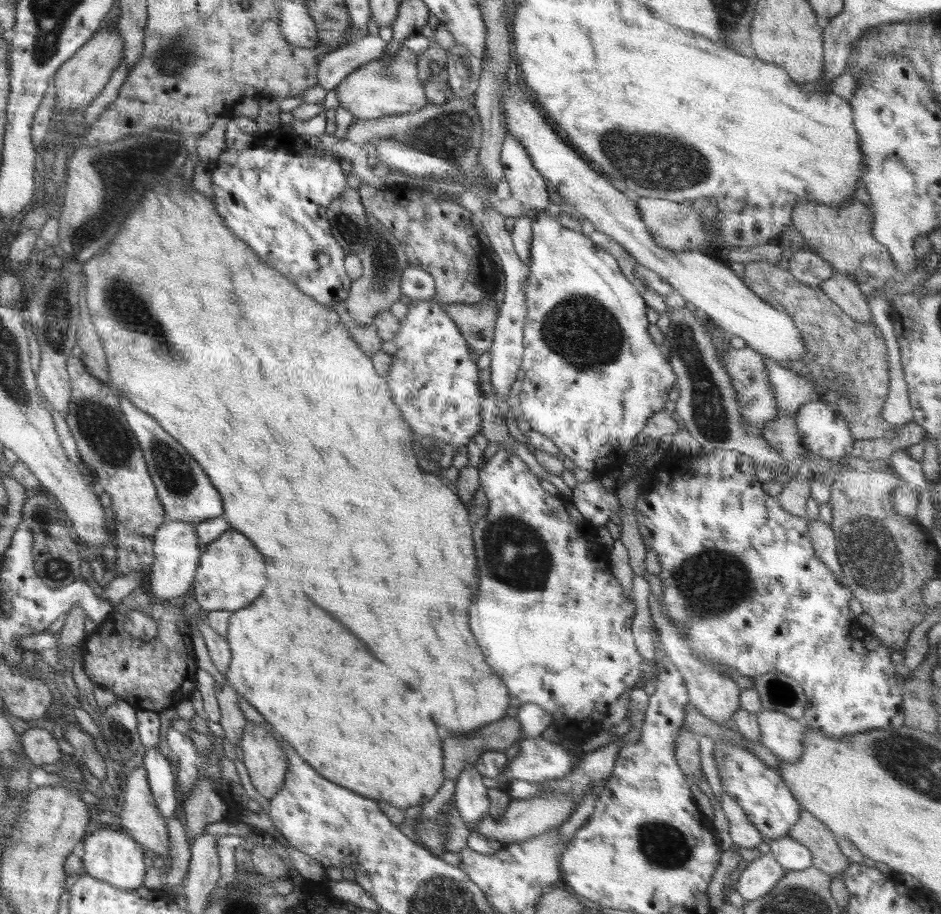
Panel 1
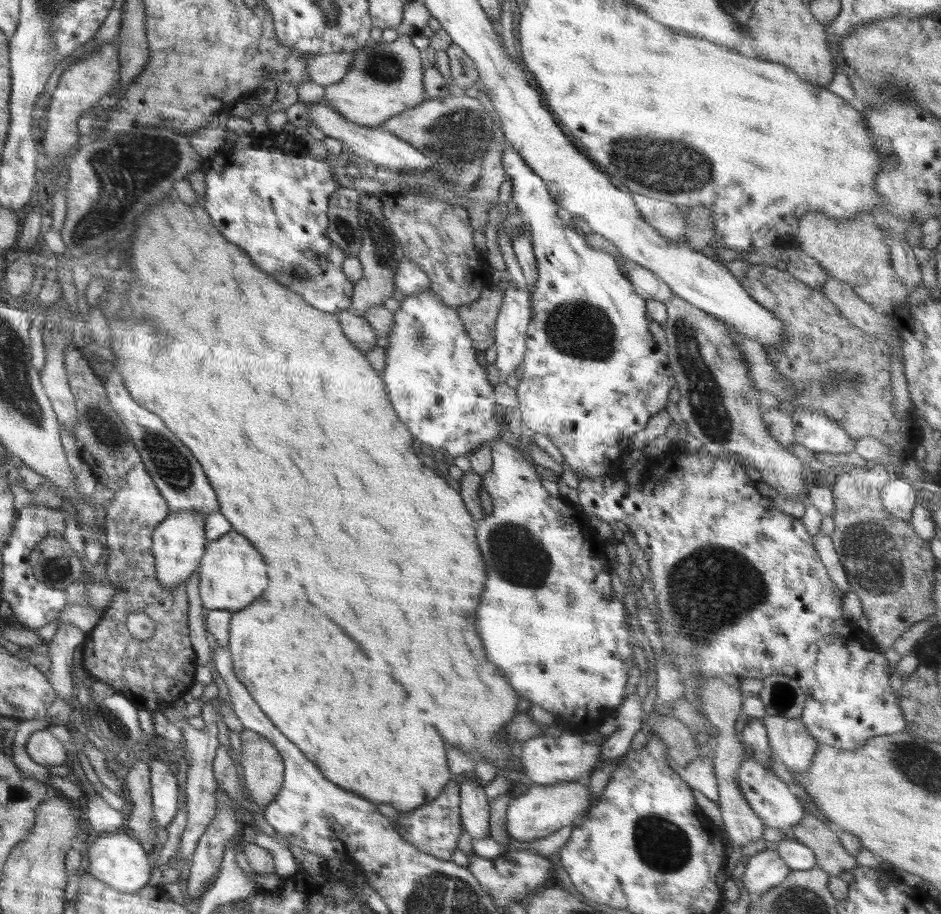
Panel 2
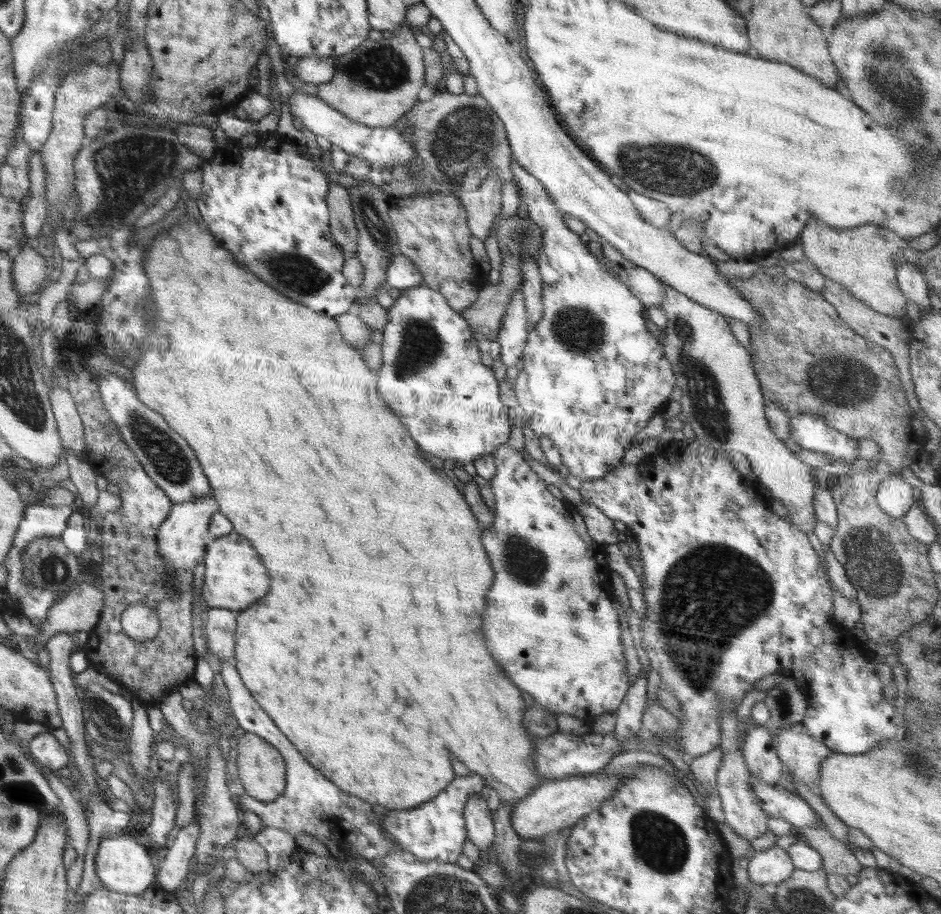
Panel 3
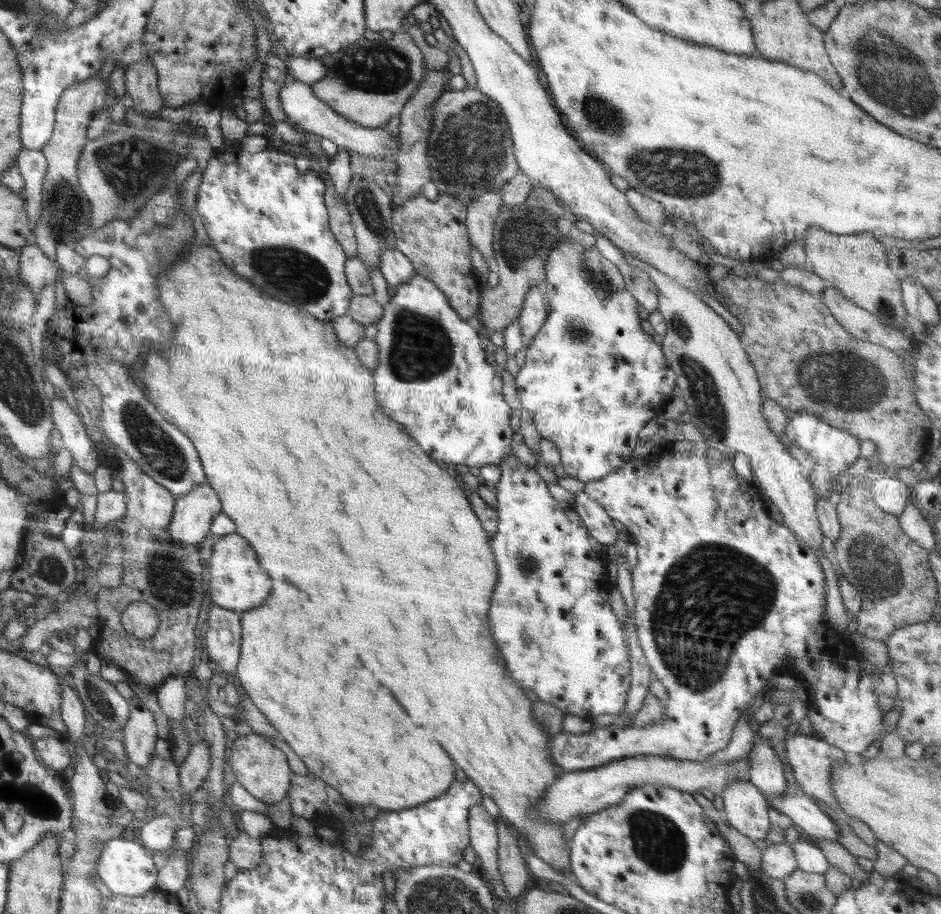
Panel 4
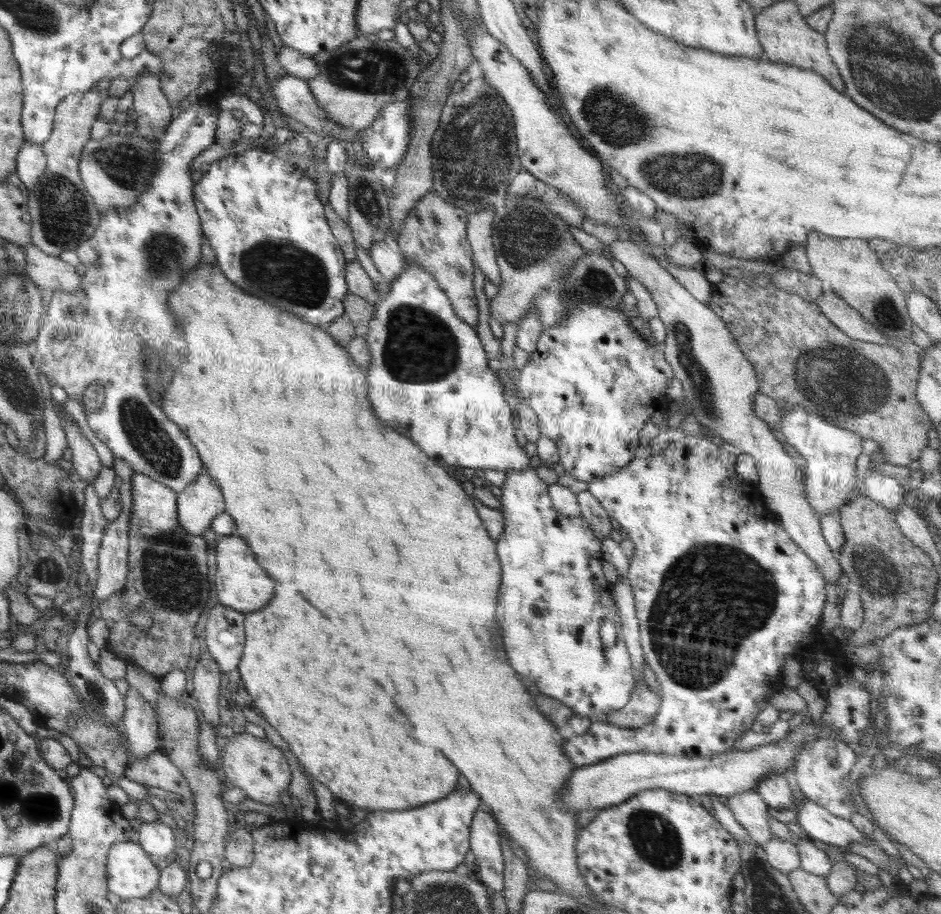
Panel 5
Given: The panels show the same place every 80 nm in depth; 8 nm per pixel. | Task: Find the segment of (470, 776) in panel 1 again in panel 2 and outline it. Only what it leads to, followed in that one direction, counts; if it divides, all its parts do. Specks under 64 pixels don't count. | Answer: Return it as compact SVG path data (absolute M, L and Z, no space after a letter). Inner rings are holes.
M468 775L466 781L461 783L460 818L466 832L472 838L482 838L489 835L489 800L484 787L473 781Z

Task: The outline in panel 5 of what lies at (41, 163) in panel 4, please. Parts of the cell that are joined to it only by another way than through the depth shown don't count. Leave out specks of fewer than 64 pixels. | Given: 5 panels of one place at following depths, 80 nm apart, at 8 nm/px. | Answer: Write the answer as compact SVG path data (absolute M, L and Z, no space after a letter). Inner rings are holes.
M26 142L18 153L17 170L19 180L28 193L36 188L47 167L47 158L40 144Z

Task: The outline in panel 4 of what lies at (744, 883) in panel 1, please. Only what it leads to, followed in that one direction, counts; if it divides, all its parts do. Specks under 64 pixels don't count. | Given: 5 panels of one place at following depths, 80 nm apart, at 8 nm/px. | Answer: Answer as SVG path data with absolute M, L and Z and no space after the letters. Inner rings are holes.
M782 841L762 851L761 870L766 876L783 879L796 869L798 865L790 844Z

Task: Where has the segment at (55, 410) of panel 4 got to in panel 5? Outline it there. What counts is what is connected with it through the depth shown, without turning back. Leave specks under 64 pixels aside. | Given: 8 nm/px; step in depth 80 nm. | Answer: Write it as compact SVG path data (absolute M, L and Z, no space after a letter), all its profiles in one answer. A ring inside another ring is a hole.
M61 414L58 415L63 424L68 448L72 450L71 461L74 470L76 470L76 475L79 479L86 480L92 484L100 470L102 470L102 467L104 467L100 464L96 449L94 449L92 443L80 433L81 429L76 423L67 421Z

